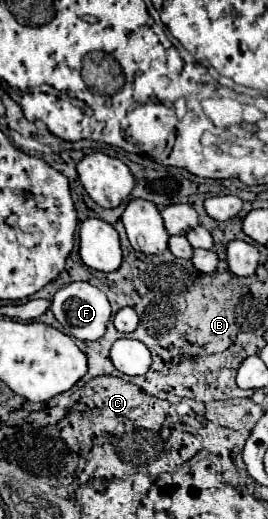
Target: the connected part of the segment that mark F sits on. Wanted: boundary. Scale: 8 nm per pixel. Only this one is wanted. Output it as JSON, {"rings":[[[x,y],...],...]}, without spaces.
{"rings":[[[75,281],[75,283],[61,287],[51,301],[51,311],[55,319],[63,325],[63,331],[81,341],[95,341],[103,337],[107,329],[107,321],[111,317],[111,307],[109,307],[105,293],[101,293],[97,287],[93,287],[87,281]]]}

